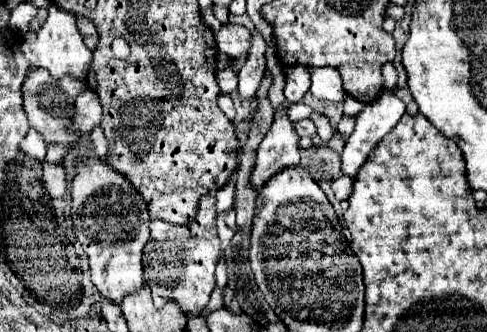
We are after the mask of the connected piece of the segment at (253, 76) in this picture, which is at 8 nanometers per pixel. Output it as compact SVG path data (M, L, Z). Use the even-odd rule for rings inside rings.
M253 31L253 47L247 55L245 65L239 71L239 97L243 101L253 101L255 93L259 89L259 83L263 79L263 71L265 71L265 39Z

